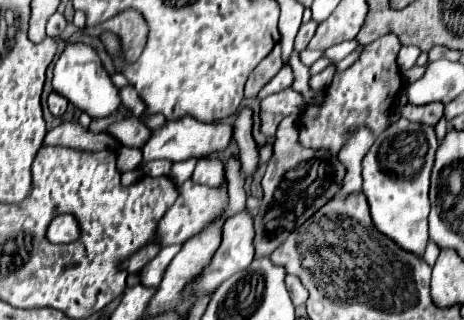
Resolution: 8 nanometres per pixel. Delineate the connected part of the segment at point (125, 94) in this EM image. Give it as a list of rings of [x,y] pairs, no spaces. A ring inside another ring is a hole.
[[[131,86],[119,89],[122,103],[126,105],[134,117],[139,118],[144,111],[144,103],[140,100],[136,90]]]

